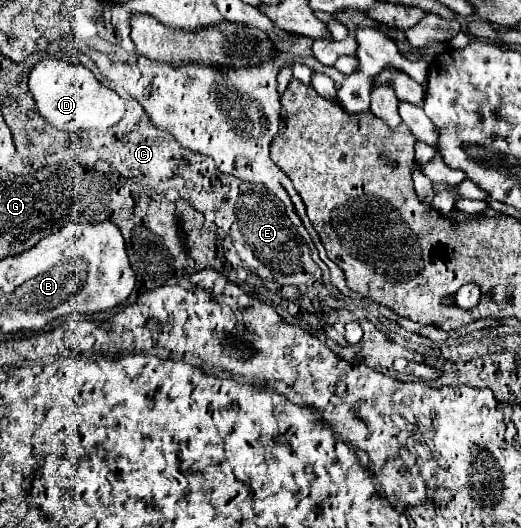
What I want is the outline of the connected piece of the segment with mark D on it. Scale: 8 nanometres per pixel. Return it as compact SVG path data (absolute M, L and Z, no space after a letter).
M47 57L41 59L29 73L29 91L37 103L39 113L61 131L85 131L85 129L107 129L115 125L123 113L123 99L103 83L95 79L91 69L81 63L69 63L63 59Z

